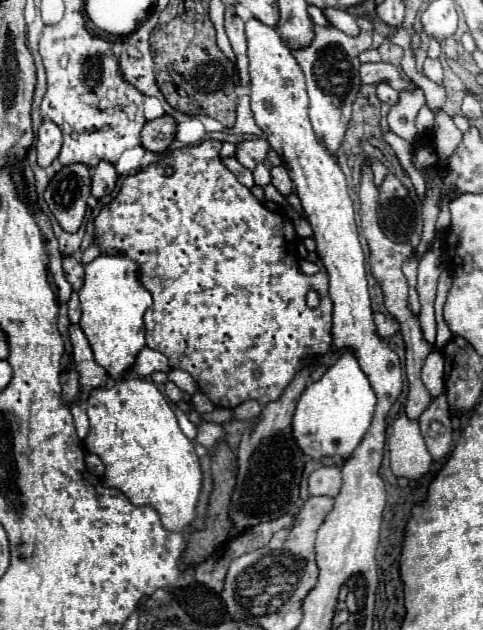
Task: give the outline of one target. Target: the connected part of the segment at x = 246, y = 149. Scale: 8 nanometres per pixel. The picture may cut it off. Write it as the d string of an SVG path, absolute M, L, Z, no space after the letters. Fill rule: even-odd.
M249 140L249 142L241 142L237 144L237 154L235 158L249 170L255 168L255 164L259 162L265 162L267 158L267 152L269 152L269 142L267 140Z

